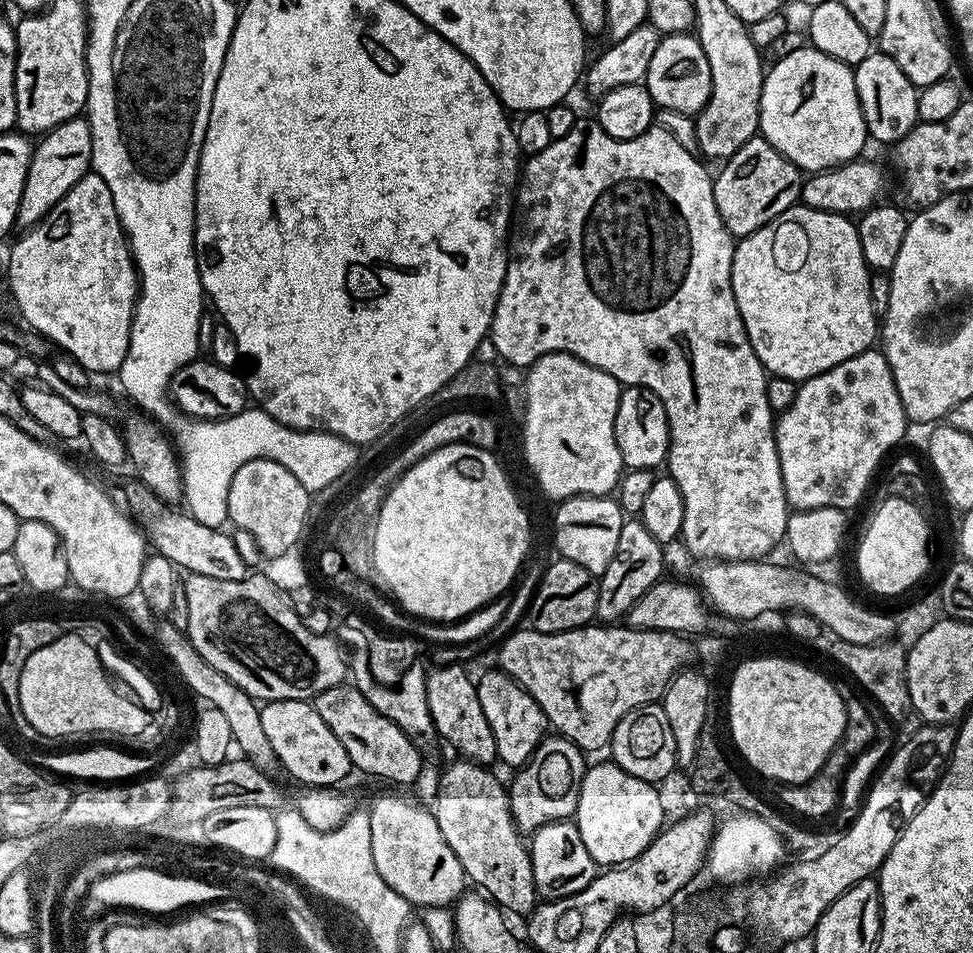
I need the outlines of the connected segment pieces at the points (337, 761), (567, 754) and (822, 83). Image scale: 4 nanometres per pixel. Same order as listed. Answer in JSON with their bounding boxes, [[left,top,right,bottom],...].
[[260,700,353,786],[507,734,586,834],[758,46,870,174]]

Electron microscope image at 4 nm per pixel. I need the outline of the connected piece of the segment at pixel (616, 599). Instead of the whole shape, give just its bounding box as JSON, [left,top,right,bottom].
[596,518,666,622]

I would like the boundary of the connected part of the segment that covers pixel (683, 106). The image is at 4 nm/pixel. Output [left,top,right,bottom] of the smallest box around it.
[646,32,712,117]

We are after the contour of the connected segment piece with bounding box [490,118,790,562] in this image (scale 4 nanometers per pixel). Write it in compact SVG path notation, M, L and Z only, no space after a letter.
M577 119L570 134L553 140L546 150L523 161L506 245L508 265L492 315L490 337L497 347L499 359L508 364L517 364L521 370L527 369L546 354L565 352L598 370L606 370L606 374L613 376L622 386L642 386L646 390L654 390L654 394L662 398L662 406L666 406L668 415L670 442L666 472L674 482L678 482L678 490L682 490L682 502L686 502L686 518L682 518L680 536L689 554L697 556L700 562L759 560L767 557L767 552L774 551L779 544L781 547L785 543L790 509L782 482L782 466L778 460L776 422L768 401L770 376L765 372L764 363L758 354L754 354L754 346L750 346L750 338L744 329L742 314L738 314L732 289L732 259L736 253L734 238L718 214L712 181L710 172L708 176L707 170L684 149L683 142L664 128L653 126L638 138L619 140L610 138L610 134L606 134L606 130L602 130L595 119Z

